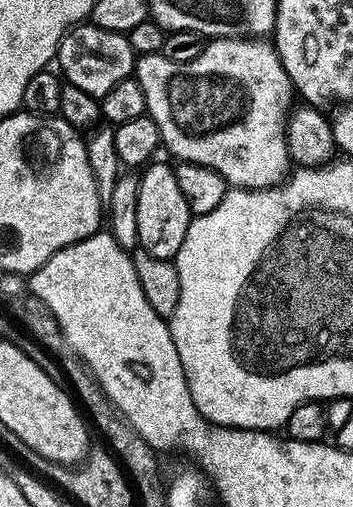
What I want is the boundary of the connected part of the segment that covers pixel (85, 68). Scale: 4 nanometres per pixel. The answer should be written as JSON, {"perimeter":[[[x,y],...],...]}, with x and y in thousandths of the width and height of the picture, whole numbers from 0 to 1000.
{"perimeter":[[[258,43],[207,55],[170,85],[164,128],[178,156],[269,193],[312,185],[334,162],[377,156],[385,124],[391,112],[354,65],[289,59]]]}

